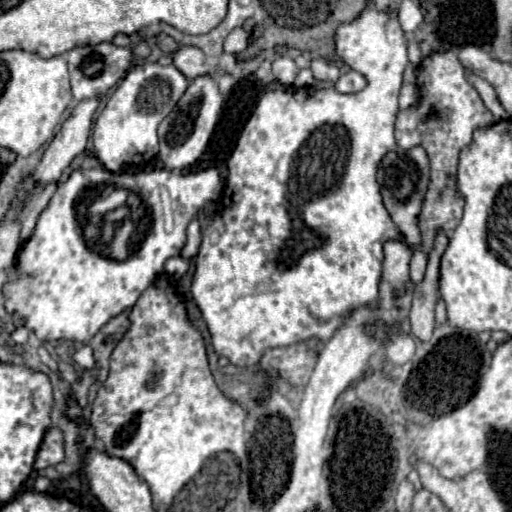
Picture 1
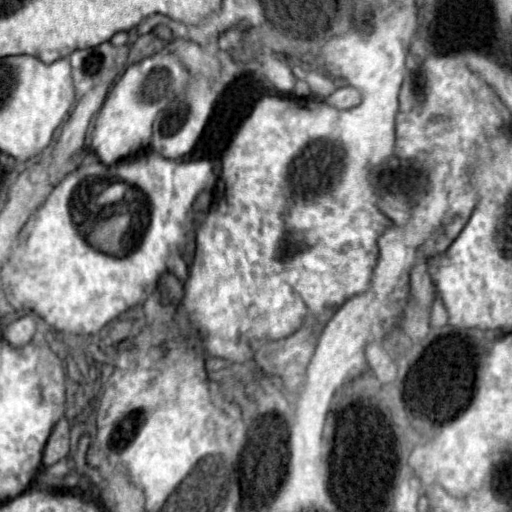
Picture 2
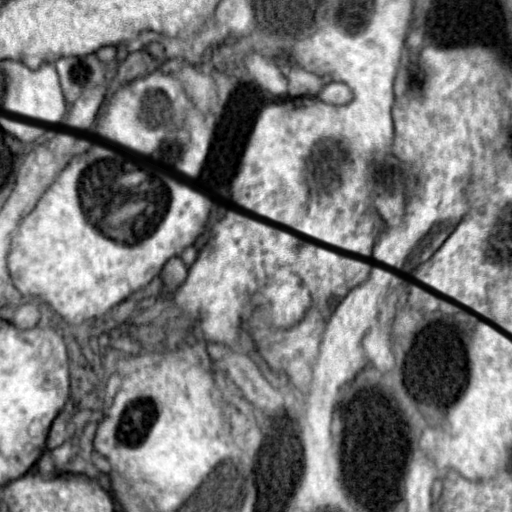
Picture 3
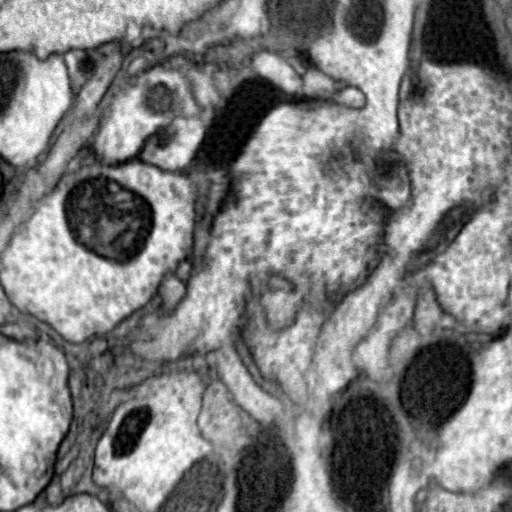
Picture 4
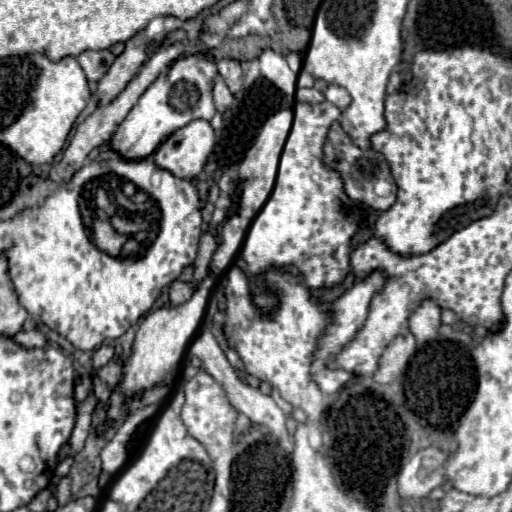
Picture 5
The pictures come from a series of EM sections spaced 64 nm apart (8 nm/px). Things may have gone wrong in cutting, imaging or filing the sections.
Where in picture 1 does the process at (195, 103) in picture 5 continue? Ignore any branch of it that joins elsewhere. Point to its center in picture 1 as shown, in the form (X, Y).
(125, 134)

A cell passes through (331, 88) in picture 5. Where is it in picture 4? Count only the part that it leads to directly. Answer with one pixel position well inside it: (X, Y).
(351, 97)

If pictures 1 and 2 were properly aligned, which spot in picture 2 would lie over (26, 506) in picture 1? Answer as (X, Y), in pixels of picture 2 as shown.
(32, 501)

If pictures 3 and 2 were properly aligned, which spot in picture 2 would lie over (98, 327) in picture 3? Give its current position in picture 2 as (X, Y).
(94, 344)

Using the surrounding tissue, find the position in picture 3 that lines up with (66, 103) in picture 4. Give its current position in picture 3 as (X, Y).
(61, 112)

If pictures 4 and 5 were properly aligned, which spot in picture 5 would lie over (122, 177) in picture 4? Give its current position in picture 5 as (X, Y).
(136, 177)

